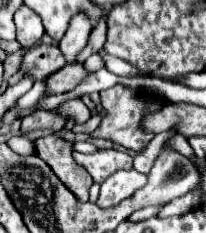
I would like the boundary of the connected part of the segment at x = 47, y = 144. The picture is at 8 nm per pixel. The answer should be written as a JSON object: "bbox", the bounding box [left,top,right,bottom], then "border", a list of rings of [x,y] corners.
{"bbox":[36,135,92,201],"border":[[[46,135],[36,141],[36,153],[50,165],[50,169],[58,175],[58,179],[80,201],[88,201],[88,189],[92,185],[92,177],[88,175],[88,171],[84,171],[84,167],[74,163],[72,143],[62,141],[56,135]]]}

